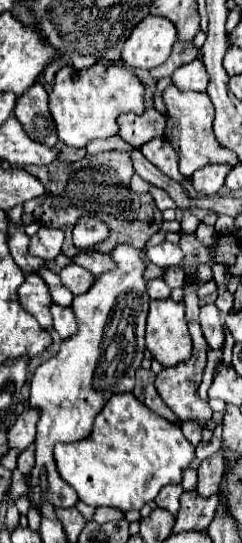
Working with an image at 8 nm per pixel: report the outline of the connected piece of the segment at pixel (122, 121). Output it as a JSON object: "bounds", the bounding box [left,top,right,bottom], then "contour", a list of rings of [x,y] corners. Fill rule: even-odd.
{"bounds":[118,108,166,148],"contour":[[[146,108],[142,116],[138,116],[138,114],[122,114],[122,116],[118,118],[118,124],[120,124],[118,136],[120,136],[124,142],[140,148],[140,146],[146,144],[148,140],[164,136],[166,116],[160,114],[160,112],[154,110],[154,108]]]}

